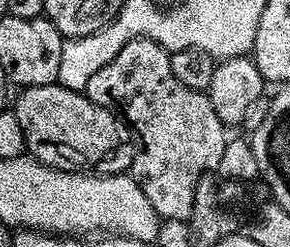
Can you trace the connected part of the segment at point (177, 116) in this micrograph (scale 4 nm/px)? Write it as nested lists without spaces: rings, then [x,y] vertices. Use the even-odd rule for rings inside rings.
[[[136,38],[131,40],[131,44],[123,44],[123,48],[119,48],[119,52],[115,52],[115,60],[110,60],[106,66],[99,68],[99,72],[95,72],[95,76],[91,76],[91,80],[87,80],[87,88],[83,93],[95,104],[99,104],[113,114],[120,116],[125,125],[133,131],[135,149],[133,152],[131,177],[139,184],[139,188],[143,188],[143,196],[147,196],[147,200],[151,200],[151,208],[155,208],[155,212],[164,221],[189,221],[192,212],[192,201],[195,197],[195,186],[199,181],[199,176],[208,170],[217,169],[219,159],[223,157],[223,148],[227,141],[227,127],[221,123],[219,116],[215,116],[215,108],[211,108],[211,100],[208,93],[204,90],[187,88],[187,84],[182,84],[175,77],[175,72],[171,72],[170,51],[165,50],[159,44],[155,44],[155,40],[147,40],[146,38]]]

